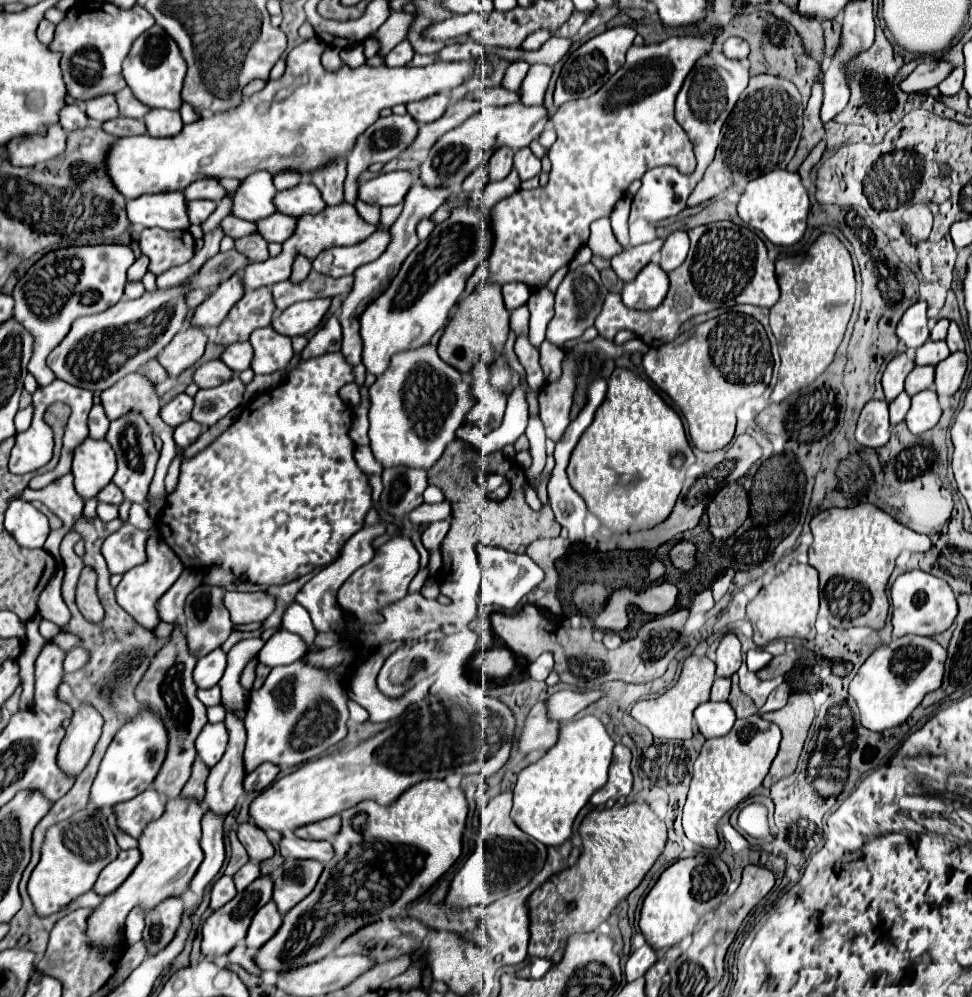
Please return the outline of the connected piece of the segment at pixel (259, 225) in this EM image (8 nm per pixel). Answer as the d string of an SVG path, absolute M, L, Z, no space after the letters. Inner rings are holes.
M274 214L274 216L268 216L266 220L258 220L254 224L256 224L256 232L262 234L268 242L282 244L286 238L292 236L292 232L296 228L296 218Z

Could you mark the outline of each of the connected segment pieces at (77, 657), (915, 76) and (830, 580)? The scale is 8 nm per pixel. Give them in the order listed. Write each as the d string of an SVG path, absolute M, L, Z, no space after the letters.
M72 648L70 652L66 652L66 658L64 658L64 672L74 672L80 668L80 664L84 664L88 658L86 650L84 648Z
M924 60L916 66L916 70L902 82L902 90L904 92L922 92L922 90L930 90L934 86L938 86L946 74L950 74L954 70L954 66L946 60Z
M872 504L822 510L812 518L810 528L814 534L810 564L820 572L820 592L838 624L844 622L880 630L888 616L886 584L894 570L894 560L902 550L930 550L930 538L898 524L890 514Z

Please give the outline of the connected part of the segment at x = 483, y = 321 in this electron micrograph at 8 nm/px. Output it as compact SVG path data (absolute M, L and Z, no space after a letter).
M482 282L476 286L472 294L464 296L458 302L456 312L446 324L444 334L438 342L438 356L458 372L468 374L482 356L486 356L486 360L500 356L508 338L508 328L510 328L510 312L504 306L500 284Z

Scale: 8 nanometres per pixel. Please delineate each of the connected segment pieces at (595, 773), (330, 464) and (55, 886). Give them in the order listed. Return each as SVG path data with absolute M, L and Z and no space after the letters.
M596 716L566 722L558 742L534 764L518 774L514 788L512 820L520 830L546 846L560 846L572 836L572 824L578 812L588 804L590 796L608 780L614 740Z
M332 352L326 356L318 356L314 360L302 360L290 374L288 378L278 384L272 390L266 390L258 398L254 398L248 406L244 406L240 418L226 430L222 432L210 446L206 446L202 452L198 452L192 458L182 458L182 468L180 468L180 480L178 488L174 494L168 496L168 504L162 510L162 514L156 520L158 532L174 548L178 558L184 562L186 568L208 568L214 564L220 564L224 568L230 568L234 576L246 576L250 582L260 584L260 586L272 586L272 584L286 584L290 580L296 580L308 572L312 572L318 566L330 564L340 548L346 544L354 532L358 532L364 526L364 516L372 506L370 498L370 484L366 474L356 466L354 462L354 442L350 440L349 429L352 426L352 406L344 404L338 390L344 384L354 382L352 366L346 364L346 358L340 352Z
M86 806L82 808L82 812L76 812L74 816L50 826L46 830L42 858L28 882L28 894L36 912L40 916L50 916L64 910L78 896L92 890L100 870L116 860L118 852L120 848L116 844L112 828L108 826L108 816L104 816L98 808Z

